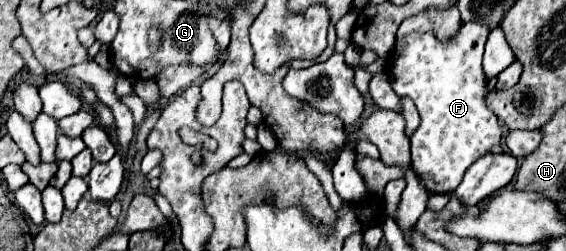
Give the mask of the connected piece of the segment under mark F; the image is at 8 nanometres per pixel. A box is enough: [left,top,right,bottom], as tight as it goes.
[386,22,500,194]

